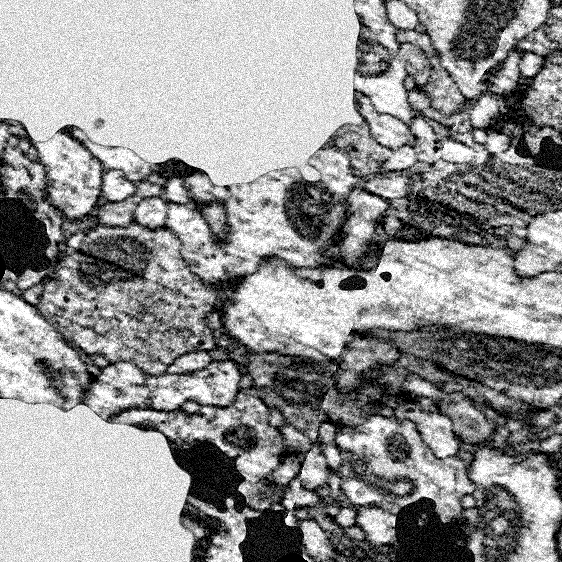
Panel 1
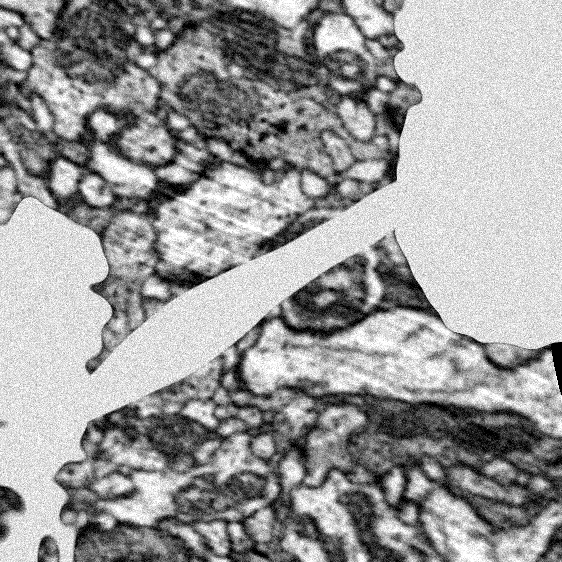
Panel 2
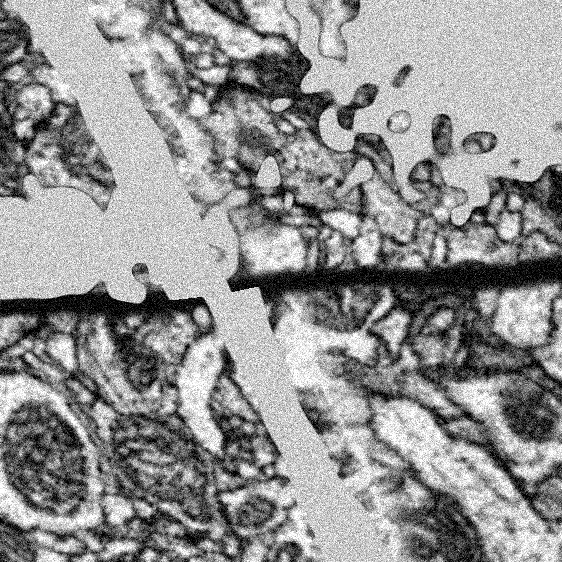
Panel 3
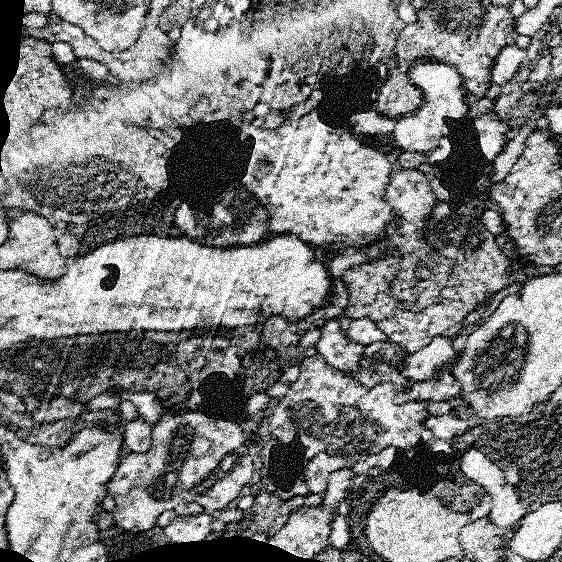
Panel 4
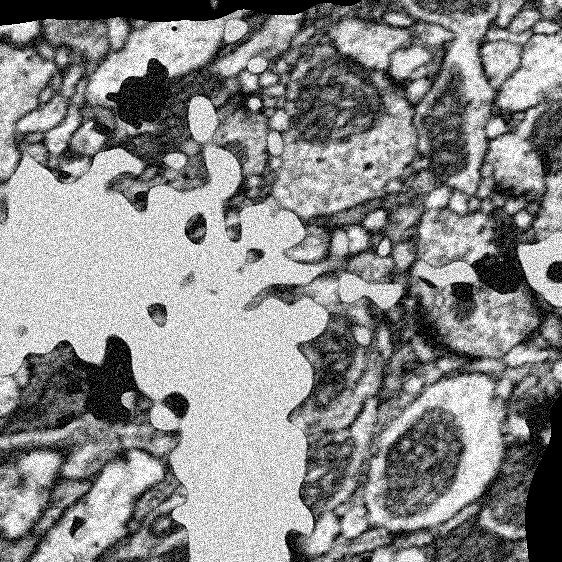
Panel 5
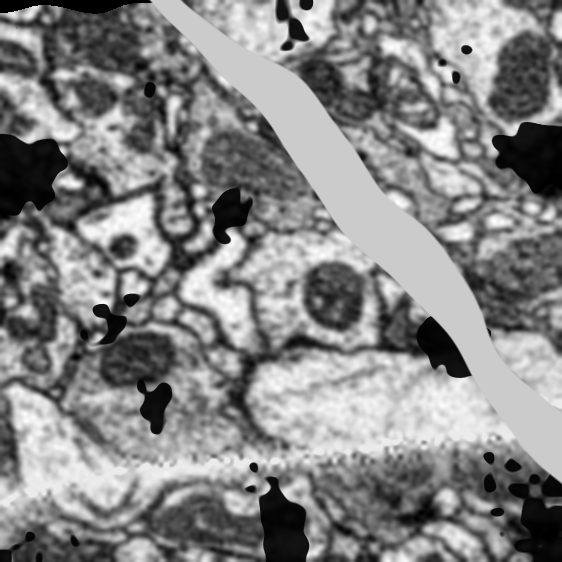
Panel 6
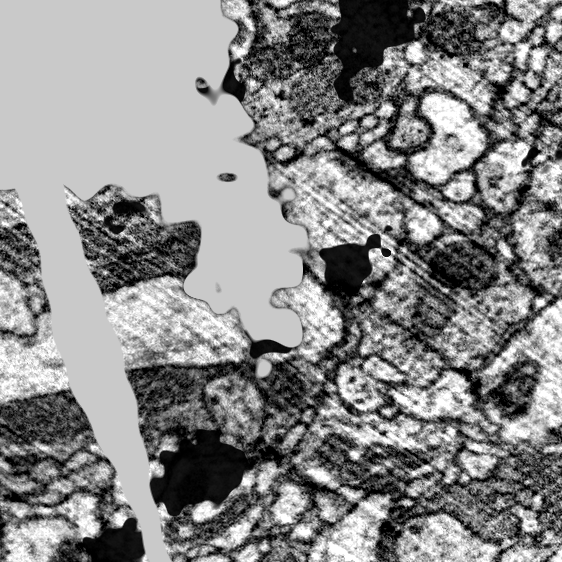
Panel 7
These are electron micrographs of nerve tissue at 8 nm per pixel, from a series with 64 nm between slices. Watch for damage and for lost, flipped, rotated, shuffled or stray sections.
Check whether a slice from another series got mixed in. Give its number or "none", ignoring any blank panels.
none

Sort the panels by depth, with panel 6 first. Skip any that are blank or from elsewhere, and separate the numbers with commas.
6, 1, 7, 4, 2, 5, 3

